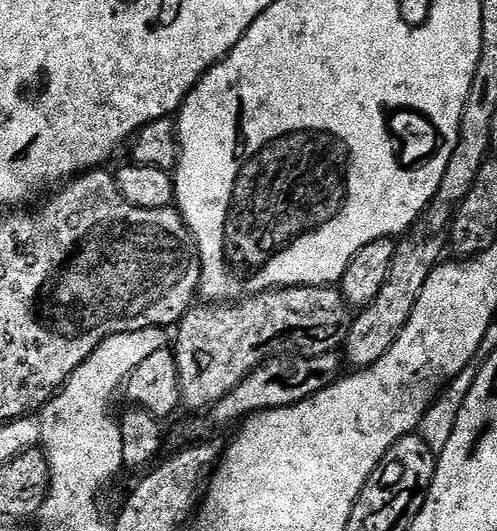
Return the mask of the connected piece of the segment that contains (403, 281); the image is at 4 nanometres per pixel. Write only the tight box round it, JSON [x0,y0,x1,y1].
[343,236,442,370]

